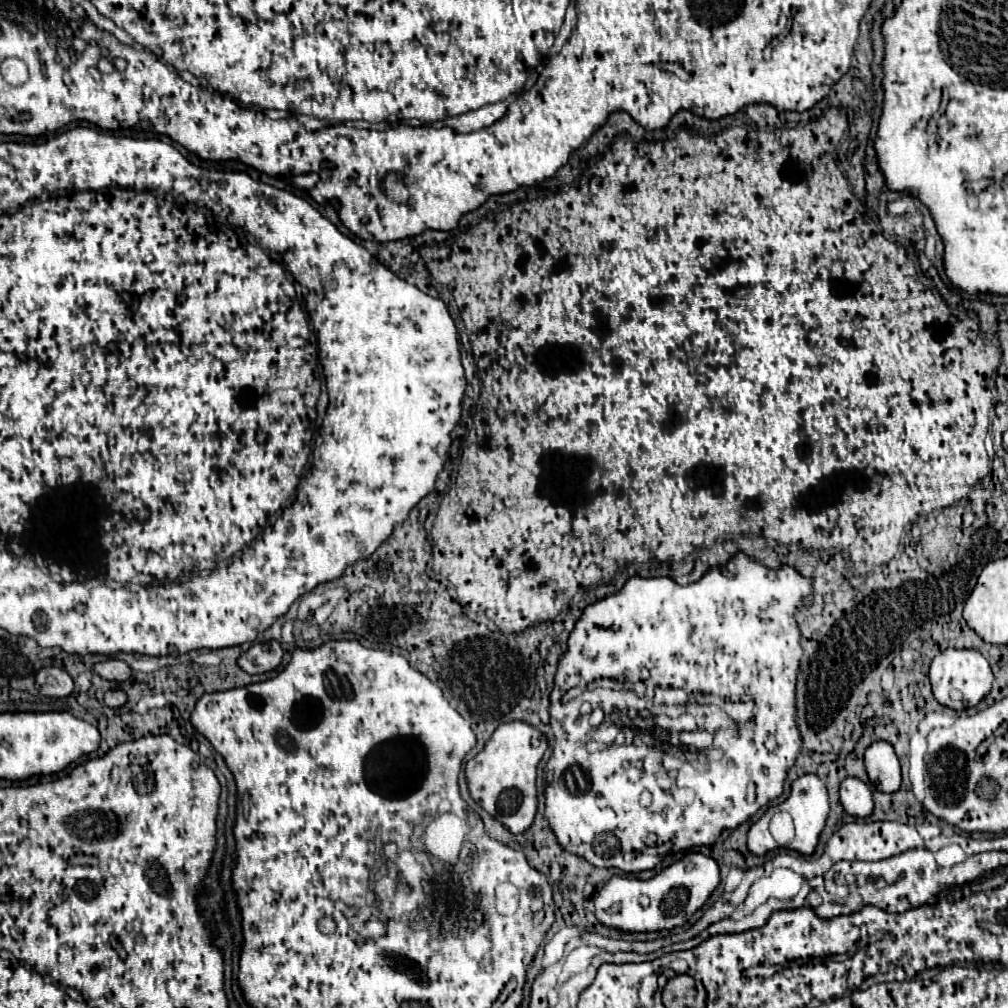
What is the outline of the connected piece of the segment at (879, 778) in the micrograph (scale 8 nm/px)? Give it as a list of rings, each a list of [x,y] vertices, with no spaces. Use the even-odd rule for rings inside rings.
[[[877,740],[865,750],[865,768],[869,780],[875,784],[877,790],[887,794],[899,790],[901,768],[899,768],[897,754],[889,742]]]

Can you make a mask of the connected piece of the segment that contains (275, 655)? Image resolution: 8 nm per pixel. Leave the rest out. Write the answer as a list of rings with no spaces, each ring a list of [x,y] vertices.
[[[269,640],[269,642],[253,644],[247,652],[239,656],[237,662],[247,674],[263,674],[263,672],[275,670],[281,664],[281,658],[283,658],[281,644],[275,640]]]

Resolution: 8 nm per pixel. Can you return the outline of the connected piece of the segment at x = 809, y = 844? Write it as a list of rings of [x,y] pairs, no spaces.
[[[803,774],[791,784],[789,798],[779,806],[787,810],[795,822],[795,840],[791,850],[801,854],[813,854],[819,834],[829,814],[827,788],[815,774]]]

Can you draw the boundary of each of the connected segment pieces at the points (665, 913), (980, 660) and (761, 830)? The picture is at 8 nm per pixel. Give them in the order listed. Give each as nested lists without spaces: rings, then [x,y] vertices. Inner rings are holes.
[[[701,852],[685,854],[679,862],[663,868],[651,880],[623,878],[613,876],[597,894],[595,894],[595,916],[599,922],[623,932],[653,932],[669,930],[685,924],[711,896],[719,886],[719,866],[711,856]],[[647,894],[649,906],[641,906],[639,898]]]
[[[947,648],[933,658],[929,668],[929,678],[931,678],[935,698],[943,706],[955,710],[963,710],[981,702],[989,694],[993,684],[993,672],[987,658],[977,650],[957,650],[957,648]]]
[[[769,814],[761,816],[761,818],[749,828],[747,846],[749,846],[749,850],[751,850],[753,854],[757,854],[757,856],[763,856],[765,852],[777,848],[777,844],[775,844],[775,840],[773,840],[773,836],[769,834],[767,826],[769,826]]]

